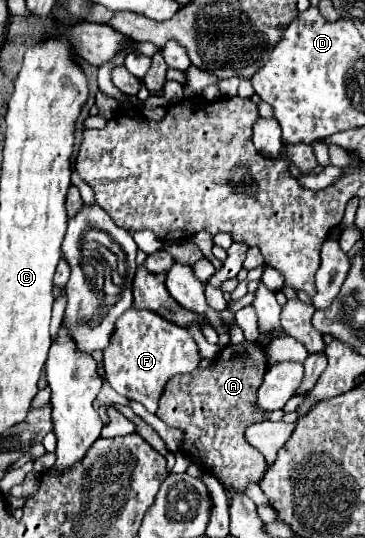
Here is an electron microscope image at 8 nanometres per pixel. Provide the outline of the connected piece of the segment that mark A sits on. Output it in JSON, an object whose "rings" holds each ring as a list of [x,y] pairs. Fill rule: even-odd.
{"rings":[[[229,344],[215,356],[209,368],[171,378],[159,400],[157,416],[183,434],[179,452],[197,462],[203,472],[217,476],[225,486],[227,500],[233,494],[243,494],[249,484],[259,482],[267,472],[265,456],[245,438],[247,426],[267,420],[267,410],[257,406],[257,390],[263,384],[265,372],[267,354],[261,344]]]}

